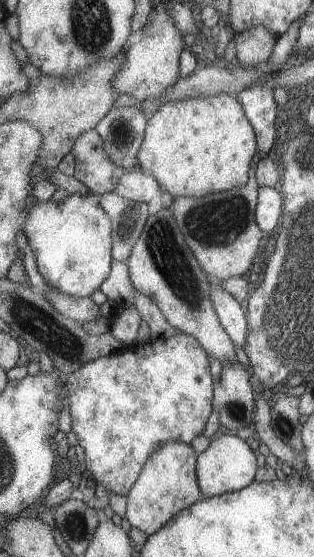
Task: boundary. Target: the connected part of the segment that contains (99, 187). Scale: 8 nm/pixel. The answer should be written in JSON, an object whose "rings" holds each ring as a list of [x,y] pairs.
{"rings":[[[95,129],[81,132],[69,152],[74,160],[75,180],[81,182],[95,196],[100,196],[112,192],[121,176],[130,170],[113,164],[105,154],[104,144]]]}

